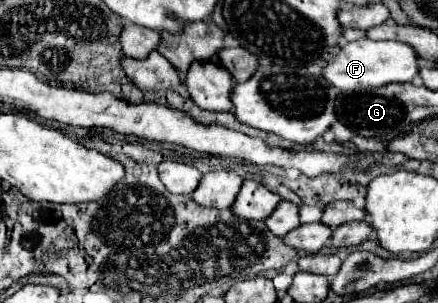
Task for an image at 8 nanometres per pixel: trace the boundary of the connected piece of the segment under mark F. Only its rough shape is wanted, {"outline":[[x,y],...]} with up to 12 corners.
{"outline":[[400,41],[346,43],[324,67],[343,93],[418,75],[418,53]]}

